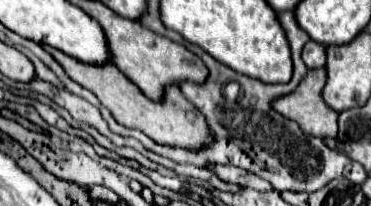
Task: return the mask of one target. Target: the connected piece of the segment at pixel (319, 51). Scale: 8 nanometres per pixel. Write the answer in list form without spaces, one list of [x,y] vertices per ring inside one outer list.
[[[308,41],[302,49],[302,61],[308,69],[318,69],[326,65],[326,47],[318,45],[316,41]]]

